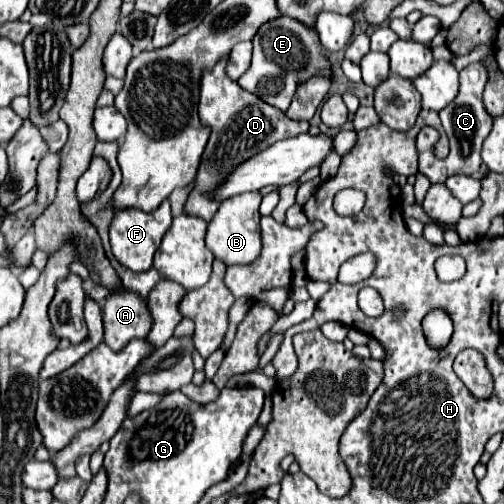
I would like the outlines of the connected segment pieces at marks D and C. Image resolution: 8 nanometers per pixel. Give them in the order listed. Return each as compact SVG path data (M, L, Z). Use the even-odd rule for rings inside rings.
M227 57L219 59L213 69L205 69L201 77L201 95L199 95L199 117L201 123L211 127L211 137L205 147L201 167L197 173L197 183L195 189L191 191L185 213L189 215L199 215L205 221L211 221L213 213L217 211L219 205L215 205L211 199L205 197L223 177L227 177L227 169L231 165L239 165L243 157L251 157L251 153L259 153L259 149L267 149L267 145L273 145L275 141L283 141L301 133L309 131L307 121L293 121L287 119L283 111L271 107L269 103L261 101L253 93L241 89L237 81L231 81L225 73Z
M473 63L463 71L459 71L459 79L461 79L461 87L457 97L445 109L439 111L441 125L449 137L451 151L445 159L419 159L419 173L423 173L431 183L443 183L449 175L457 175L457 173L473 179L483 179L489 173L487 165L481 161L481 145L493 125L493 117L485 111L483 105L483 89L489 81L487 67L483 63Z

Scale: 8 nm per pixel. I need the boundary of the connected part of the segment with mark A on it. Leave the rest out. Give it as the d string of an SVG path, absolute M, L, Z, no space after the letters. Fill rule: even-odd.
M117 291L105 299L103 305L103 341L113 349L121 351L131 339L147 337L151 331L151 311L145 299L135 291Z

